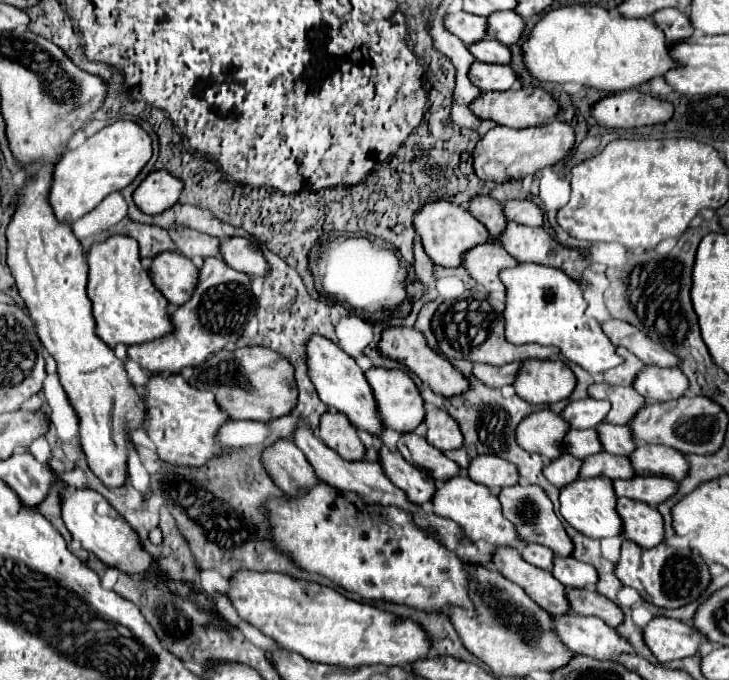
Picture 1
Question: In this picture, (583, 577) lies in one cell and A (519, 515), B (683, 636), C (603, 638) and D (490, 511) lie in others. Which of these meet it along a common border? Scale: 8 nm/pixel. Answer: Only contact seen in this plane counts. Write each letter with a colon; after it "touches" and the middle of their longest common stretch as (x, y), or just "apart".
A: touches (563, 555)
B: apart
C: apart
D: apart

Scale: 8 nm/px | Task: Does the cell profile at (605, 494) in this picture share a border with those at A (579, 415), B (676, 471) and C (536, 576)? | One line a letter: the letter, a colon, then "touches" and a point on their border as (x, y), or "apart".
A: apart
B: apart
C: apart

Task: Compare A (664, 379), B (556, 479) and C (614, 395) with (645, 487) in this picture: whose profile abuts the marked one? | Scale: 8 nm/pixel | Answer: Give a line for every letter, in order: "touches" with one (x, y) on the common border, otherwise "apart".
A: apart
B: apart
C: apart

